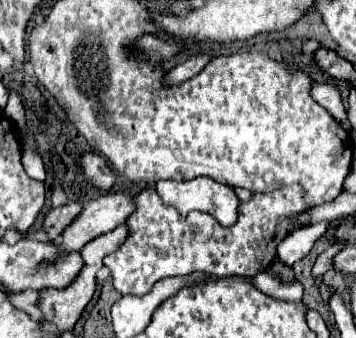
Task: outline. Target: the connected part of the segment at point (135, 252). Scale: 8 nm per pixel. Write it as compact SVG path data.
M153 186L141 190L137 196L133 196L133 204L135 204L135 212L125 220L129 236L113 254L103 258L103 264L111 270L113 286L121 294L137 294L137 296L147 294L153 288L153 284L157 280L161 280L161 278L185 276L185 274L191 274L193 270L211 272L211 274L215 274L219 278L225 278L225 276L253 276L257 272L267 270L271 266L271 262L277 258L275 246L289 232L295 230L295 226L289 222L289 216L299 214L299 212L309 208L303 202L301 190L297 186L279 188L279 190L267 192L267 194L255 192L253 198L247 204L239 204L237 222L233 226L229 226L229 228L221 228L217 224L217 220L213 220L205 212L189 212L185 218L179 216L179 212L175 208L161 204L161 200L159 200L159 196L157 196Z

